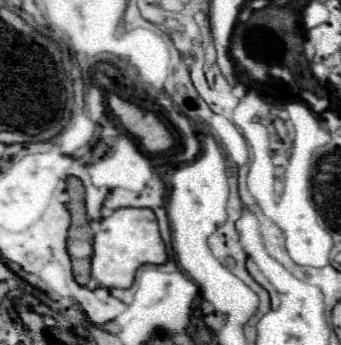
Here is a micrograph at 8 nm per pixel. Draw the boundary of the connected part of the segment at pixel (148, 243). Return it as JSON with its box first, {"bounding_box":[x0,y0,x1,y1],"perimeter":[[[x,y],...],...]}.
{"bounding_box":[91,209,167,289],"perimeter":[[[115,209],[107,219],[101,219],[101,227],[93,239],[91,277],[105,289],[129,289],[135,271],[145,263],[165,263],[167,251],[159,235],[157,219],[151,209]]]}

